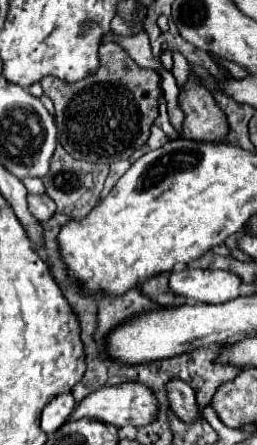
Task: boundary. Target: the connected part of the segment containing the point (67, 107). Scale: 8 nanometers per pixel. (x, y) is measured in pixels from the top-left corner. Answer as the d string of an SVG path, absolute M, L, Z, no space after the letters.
M102 43L98 49L100 67L76 83L44 77L44 93L54 101L56 127L60 145L80 161L114 163L128 159L148 137L158 109L158 83L152 69L136 65L130 55L116 43Z

